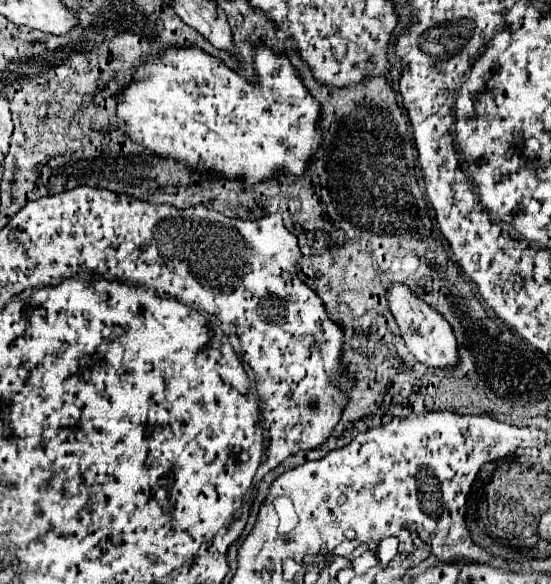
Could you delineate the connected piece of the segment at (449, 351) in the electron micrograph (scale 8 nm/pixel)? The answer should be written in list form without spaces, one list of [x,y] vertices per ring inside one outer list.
[[[392,284],[386,290],[386,300],[388,300],[388,308],[402,332],[402,338],[404,338],[408,350],[416,356],[418,362],[432,366],[432,368],[448,368],[458,362],[458,344],[456,344],[454,332],[440,312],[436,312],[430,304],[420,300],[404,284]]]

